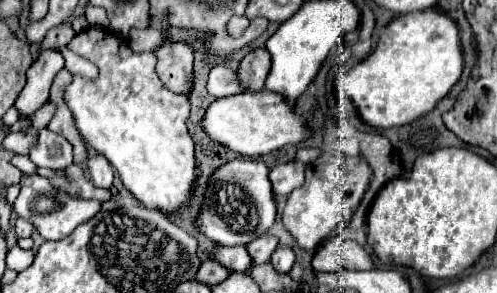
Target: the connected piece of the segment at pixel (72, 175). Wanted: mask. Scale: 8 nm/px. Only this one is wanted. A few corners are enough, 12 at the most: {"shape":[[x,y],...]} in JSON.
{"shape":[[77,164],[67,178],[51,180],[55,188],[89,200],[111,198],[111,192],[93,186]]}

